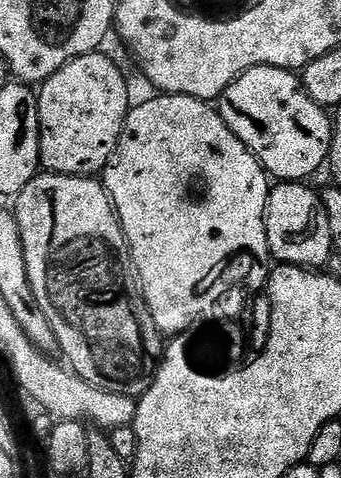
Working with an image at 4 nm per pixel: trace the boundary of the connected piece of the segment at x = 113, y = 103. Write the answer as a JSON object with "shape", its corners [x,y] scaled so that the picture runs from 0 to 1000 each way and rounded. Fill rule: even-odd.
{"shape":[[[299,107],[214,121],[167,155],[126,169],[109,192],[114,213],[114,341],[135,358],[173,368],[261,368],[299,362],[361,278],[390,207],[372,195],[361,151]]]}

